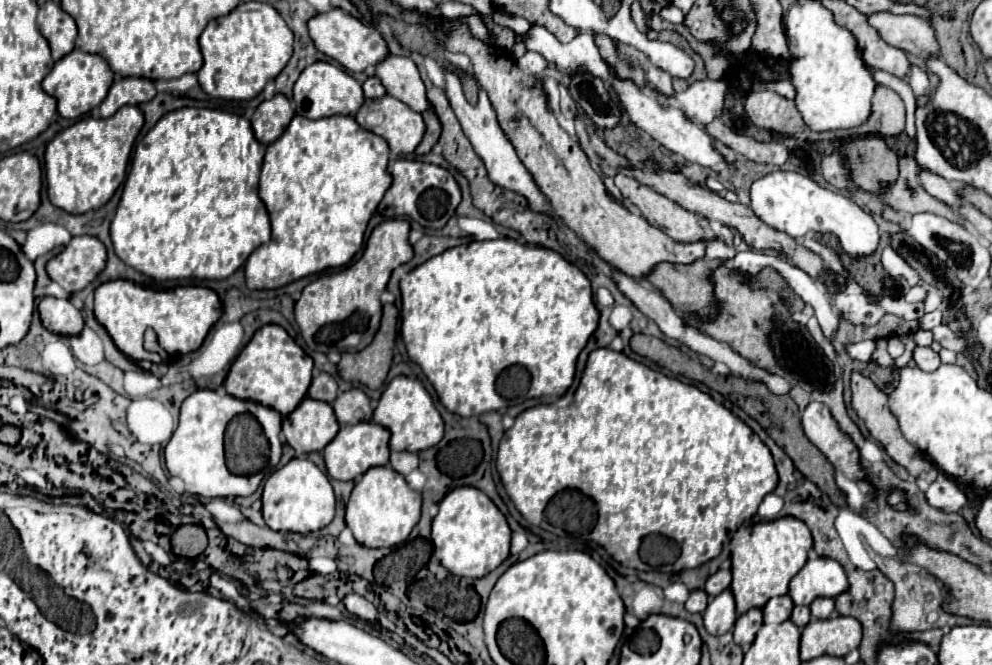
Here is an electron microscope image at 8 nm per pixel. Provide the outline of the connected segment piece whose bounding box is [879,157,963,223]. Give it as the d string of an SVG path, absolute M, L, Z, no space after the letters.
M899 157L899 177L895 185L887 189L887 193L879 193L879 199L895 211L905 211L909 215L929 211L947 217L949 221L963 223L961 217L957 217L949 205L937 201L921 187L921 181L917 177L917 163L913 157Z

